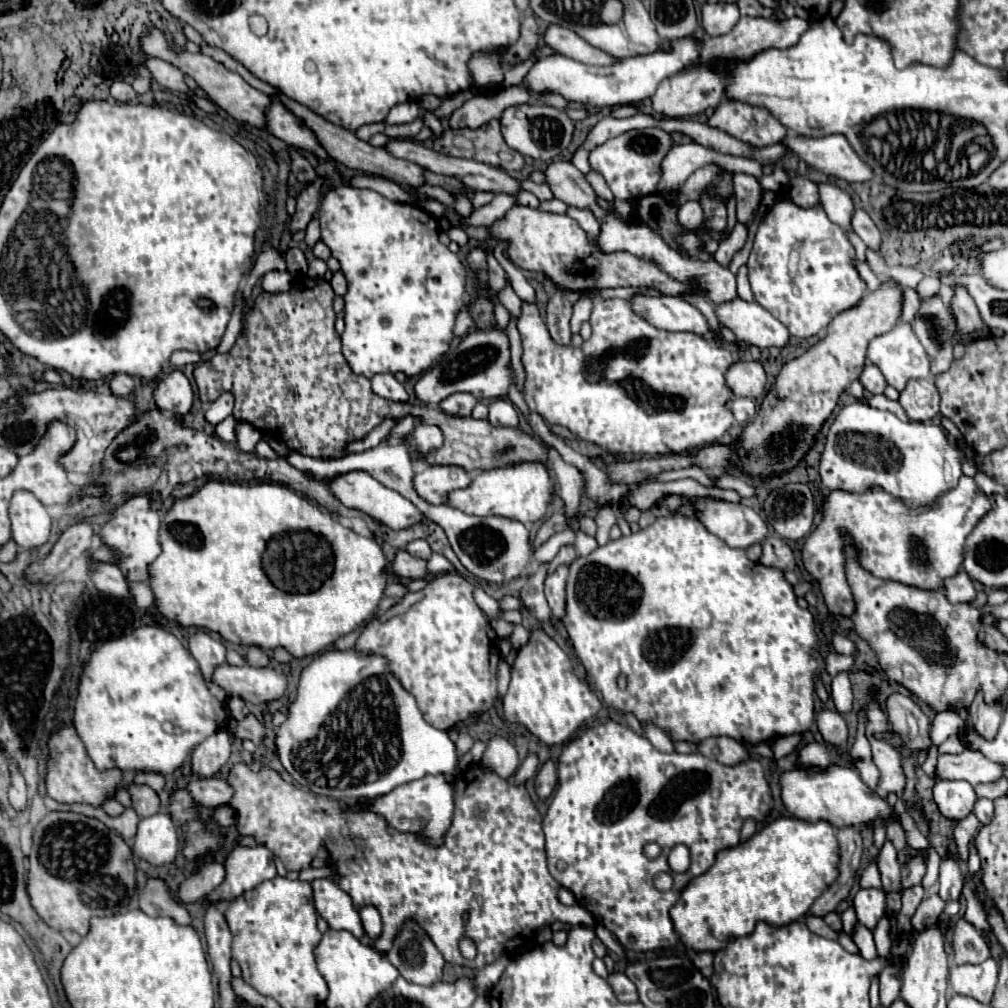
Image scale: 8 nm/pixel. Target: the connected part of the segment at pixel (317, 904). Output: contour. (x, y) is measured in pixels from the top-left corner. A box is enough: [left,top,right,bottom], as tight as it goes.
[312,878,364,938]

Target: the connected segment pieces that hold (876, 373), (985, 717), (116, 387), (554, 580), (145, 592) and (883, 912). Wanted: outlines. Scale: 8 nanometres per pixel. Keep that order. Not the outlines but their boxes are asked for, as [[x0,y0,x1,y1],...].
[[860,364,886,394],[966,694,1002,740],[110,374,134,396],[544,566,568,618],[130,582,156,609],[854,888,888,930]]

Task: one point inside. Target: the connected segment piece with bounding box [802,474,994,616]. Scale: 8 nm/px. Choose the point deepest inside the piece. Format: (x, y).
(920, 546)

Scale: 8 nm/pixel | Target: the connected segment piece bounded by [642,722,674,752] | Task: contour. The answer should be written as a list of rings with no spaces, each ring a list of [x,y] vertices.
[[[642,722],[642,730],[644,730],[644,736],[646,736],[658,750],[662,750],[662,752],[674,752],[672,740],[670,740],[670,736],[668,736],[664,730],[656,728],[652,722]]]

